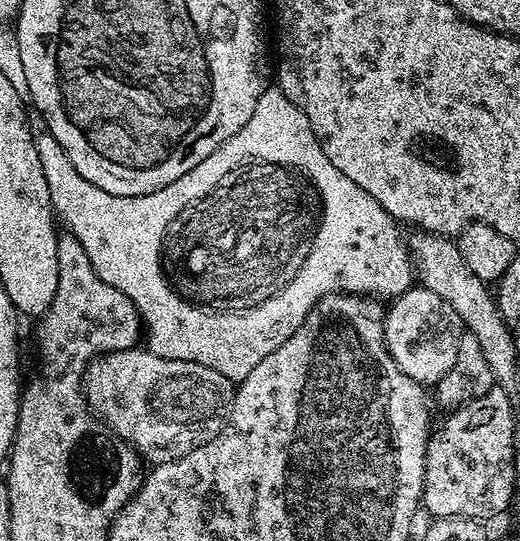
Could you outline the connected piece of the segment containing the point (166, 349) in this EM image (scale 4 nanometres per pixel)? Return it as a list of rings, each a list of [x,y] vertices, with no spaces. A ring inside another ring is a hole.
[[[268,86],[267,90],[261,93],[257,109],[253,109],[253,117],[249,117],[249,121],[245,121],[243,128],[233,133],[229,141],[225,141],[216,151],[209,153],[209,157],[205,157],[201,165],[193,165],[193,169],[189,169],[185,177],[177,177],[173,185],[165,185],[165,189],[157,189],[153,193],[125,197],[114,195],[112,191],[97,189],[97,185],[85,181],[85,177],[81,177],[81,173],[73,169],[73,161],[69,161],[61,145],[57,145],[57,141],[50,133],[38,136],[35,144],[41,157],[45,181],[49,185],[51,206],[58,222],[62,226],[64,223],[67,226],[64,228],[69,234],[77,241],[81,241],[81,249],[85,249],[85,255],[89,257],[97,277],[101,277],[103,283],[113,285],[113,289],[125,293],[125,297],[133,301],[143,320],[146,350],[152,351],[157,357],[193,361],[197,365],[217,369],[217,373],[221,373],[229,380],[238,381],[249,377],[254,367],[260,361],[265,361],[265,357],[269,357],[269,353],[273,353],[277,345],[285,345],[285,341],[289,341],[289,337],[293,337],[293,333],[301,329],[301,321],[305,321],[309,309],[313,309],[313,305],[317,305],[321,297],[346,293],[393,299],[396,295],[404,295],[413,286],[412,280],[407,280],[413,275],[411,252],[405,239],[399,236],[401,229],[396,220],[391,218],[391,214],[385,208],[377,205],[377,201],[373,201],[373,197],[369,197],[365,189],[353,185],[353,181],[349,181],[349,177],[345,177],[345,173],[341,173],[341,169],[337,169],[337,165],[333,165],[329,157],[325,157],[309,125],[309,117],[305,117],[303,108],[298,107],[289,97],[285,97],[285,93],[280,91],[278,86]],[[156,255],[159,255],[163,279],[160,278],[159,267],[156,266]]]

